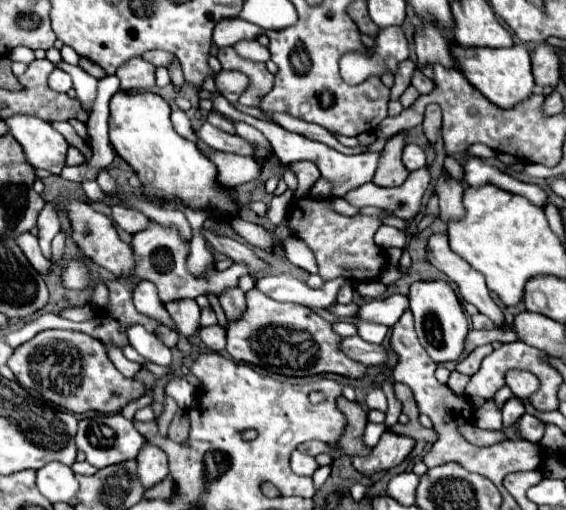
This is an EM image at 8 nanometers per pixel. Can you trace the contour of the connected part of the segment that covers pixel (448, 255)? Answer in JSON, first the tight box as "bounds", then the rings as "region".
{"bounds":[426,233,504,325],"region":[[[442,233],[430,235],[428,245],[426,245],[426,257],[438,271],[442,271],[446,275],[448,281],[458,285],[462,299],[476,305],[478,311],[488,315],[496,325],[504,323],[504,315],[498,309],[498,305],[494,303],[490,289],[486,287],[484,275],[478,273],[476,269],[472,269],[468,261],[462,261],[462,257],[450,249],[446,235],[442,235]]]}

